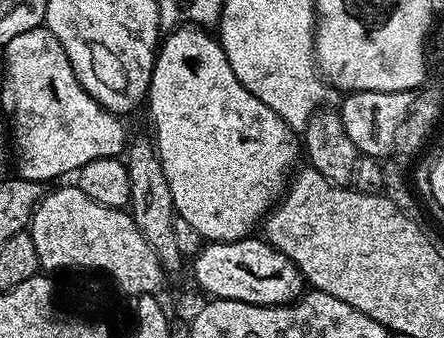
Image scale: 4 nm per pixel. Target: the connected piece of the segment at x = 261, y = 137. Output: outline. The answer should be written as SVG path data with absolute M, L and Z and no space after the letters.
M192 26L175 28L169 34L172 36L159 44L146 108L152 114L152 127L156 130L154 146L160 154L162 173L166 173L166 181L170 181L170 197L174 197L177 216L188 222L201 240L229 243L249 238L285 194L286 184L297 166L298 139L270 105L262 105L262 101L234 77L234 69L230 69L219 38L212 36L211 39L202 28Z

